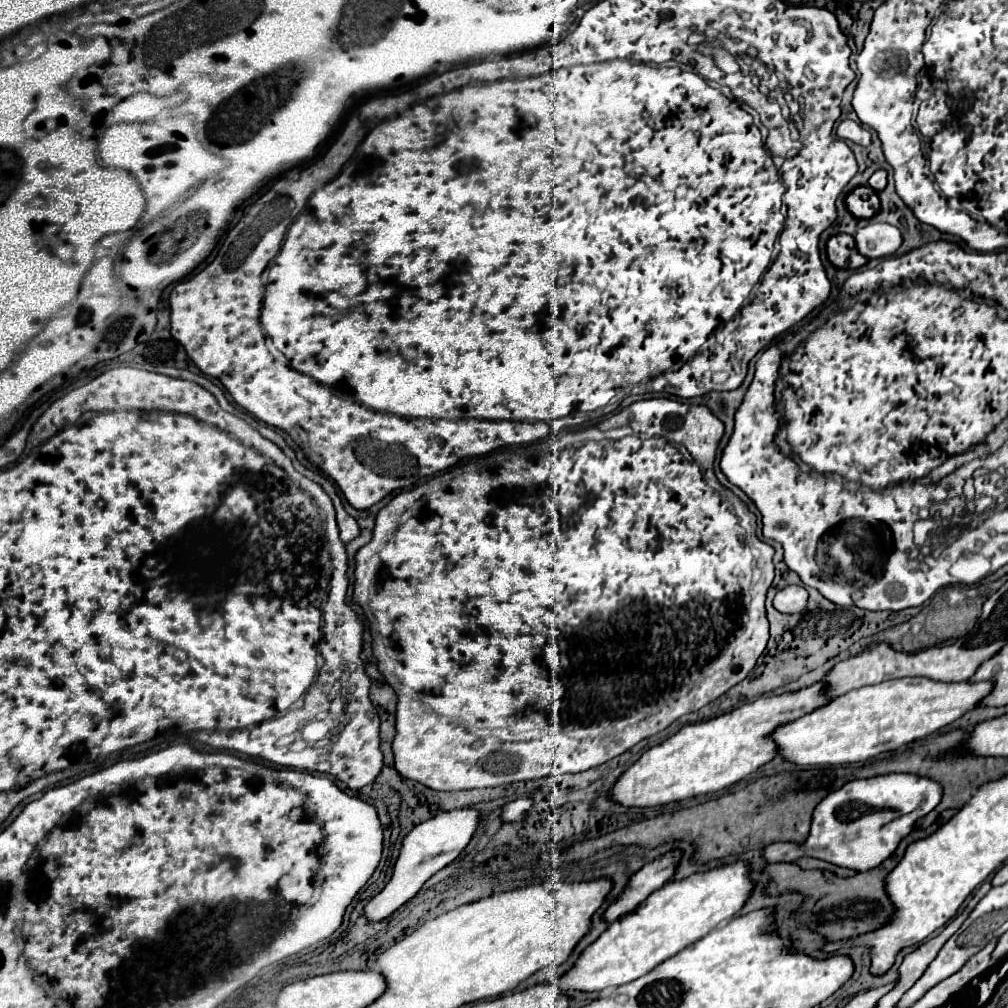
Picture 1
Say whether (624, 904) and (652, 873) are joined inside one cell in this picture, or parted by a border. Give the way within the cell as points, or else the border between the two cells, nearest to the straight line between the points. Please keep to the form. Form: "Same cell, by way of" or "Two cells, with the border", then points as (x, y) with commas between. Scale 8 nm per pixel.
Same cell, by way of (642, 892)

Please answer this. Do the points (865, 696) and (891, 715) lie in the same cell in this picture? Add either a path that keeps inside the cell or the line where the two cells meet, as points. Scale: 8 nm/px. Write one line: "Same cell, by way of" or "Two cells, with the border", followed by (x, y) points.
Same cell, by way of (877, 694)

